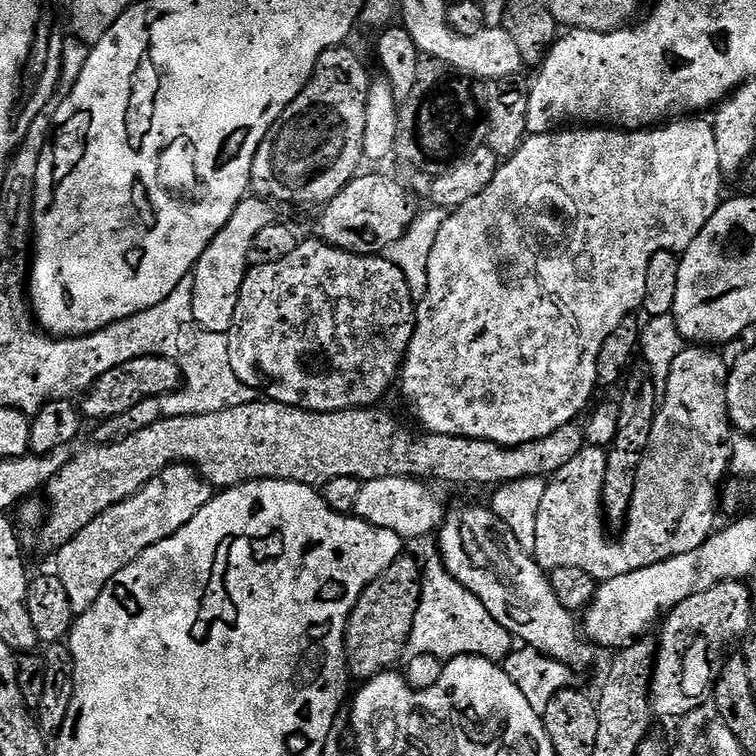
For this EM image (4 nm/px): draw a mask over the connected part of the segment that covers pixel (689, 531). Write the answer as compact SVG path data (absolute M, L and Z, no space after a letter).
M686 346L670 366L669 380L663 388L658 405L658 423L650 434L642 475L639 477L642 498L644 494L644 513L640 516L641 528L636 532L636 548L627 548L608 537L609 529L601 508L608 453L604 448L586 446L574 454L574 458L570 458L562 470L553 472L546 483L546 494L542 494L542 506L538 510L538 530L534 545L534 559L541 568L551 570L574 566L578 570L586 570L586 574L590 574L596 581L603 582L622 574L630 574L634 570L642 570L660 560L669 560L678 554L690 554L707 542L717 527L716 512L718 516L722 504L722 485L733 467L734 429L728 417L726 402L730 364L716 352L719 351L708 346Z

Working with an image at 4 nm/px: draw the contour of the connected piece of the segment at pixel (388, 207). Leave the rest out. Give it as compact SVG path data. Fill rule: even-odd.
M358 174L329 204L323 205L315 235L334 248L341 248L359 256L387 253L394 242L408 234L418 208L412 205L408 192L392 176Z

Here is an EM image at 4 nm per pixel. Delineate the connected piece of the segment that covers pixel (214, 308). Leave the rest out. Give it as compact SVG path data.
M245 197L235 208L226 226L211 240L210 246L206 246L202 258L196 263L192 276L192 319L207 331L227 333L231 330L234 310L238 310L238 294L242 290L244 276L250 267L250 246L255 235L263 227L274 222L270 207L271 203L263 197Z

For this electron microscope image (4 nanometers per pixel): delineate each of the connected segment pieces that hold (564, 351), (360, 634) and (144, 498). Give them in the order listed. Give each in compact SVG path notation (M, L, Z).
M680 118L647 130L576 126L571 130L528 136L518 151L496 169L494 182L490 182L478 198L470 198L470 202L446 216L435 239L434 250L430 250L428 289L417 303L416 329L402 365L404 396L416 407L416 416L428 432L469 436L475 440L489 440L502 448L517 448L520 444L546 438L562 426L573 423L577 419L575 416L593 403L592 395L598 389L598 354L602 350L602 342L618 330L618 322L641 311L646 298L646 270L650 266L650 258L659 252L683 253L721 206L722 165L716 130L709 121L707 124L700 119L704 118Z
M402 554L381 576L366 586L358 598L346 626L346 658L351 679L356 682L372 680L378 674L389 671L408 651L408 639L414 626L414 614L420 601L420 581L422 579L421 561L408 554Z
M187 463L173 464L152 479L142 491L135 492L129 500L115 504L94 518L90 526L82 529L69 544L62 545L55 553L54 572L62 586L66 586L66 594L70 594L73 613L90 610L118 570L130 566L130 562L138 559L150 546L182 530L182 526L186 526L186 522L190 522L190 518L194 518L202 506L212 501L213 495L212 485L195 468Z

